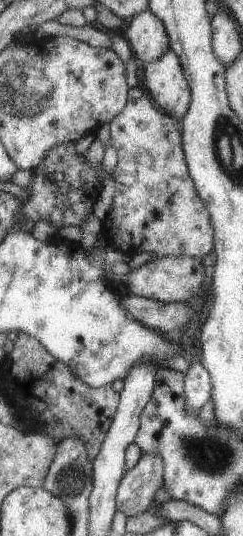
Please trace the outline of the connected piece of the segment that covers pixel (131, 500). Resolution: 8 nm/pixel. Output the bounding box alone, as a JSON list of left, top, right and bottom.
[115,452,164,518]

